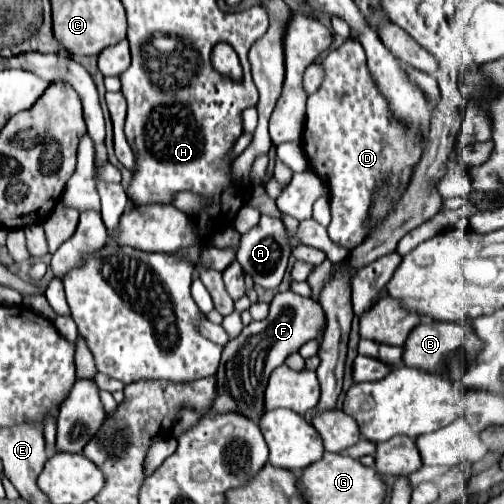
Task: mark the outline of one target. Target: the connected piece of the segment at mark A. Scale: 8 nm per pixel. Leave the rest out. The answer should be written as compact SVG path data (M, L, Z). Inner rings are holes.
M262 215L260 223L252 231L242 235L236 259L244 267L244 271L252 275L256 285L262 285L264 289L272 289L272 287L280 285L280 281L284 277L284 271L288 267L290 255L292 255L292 247L290 247L290 237L286 233L284 223L276 217Z

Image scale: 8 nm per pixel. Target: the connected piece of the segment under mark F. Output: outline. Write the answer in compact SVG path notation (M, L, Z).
M292 291L278 293L270 303L270 313L262 321L252 321L242 333L224 345L222 361L216 371L216 397L206 415L218 413L240 413L252 421L258 421L264 413L264 391L270 373L284 363L284 359L314 339L320 333L324 315L316 301L300 297Z

